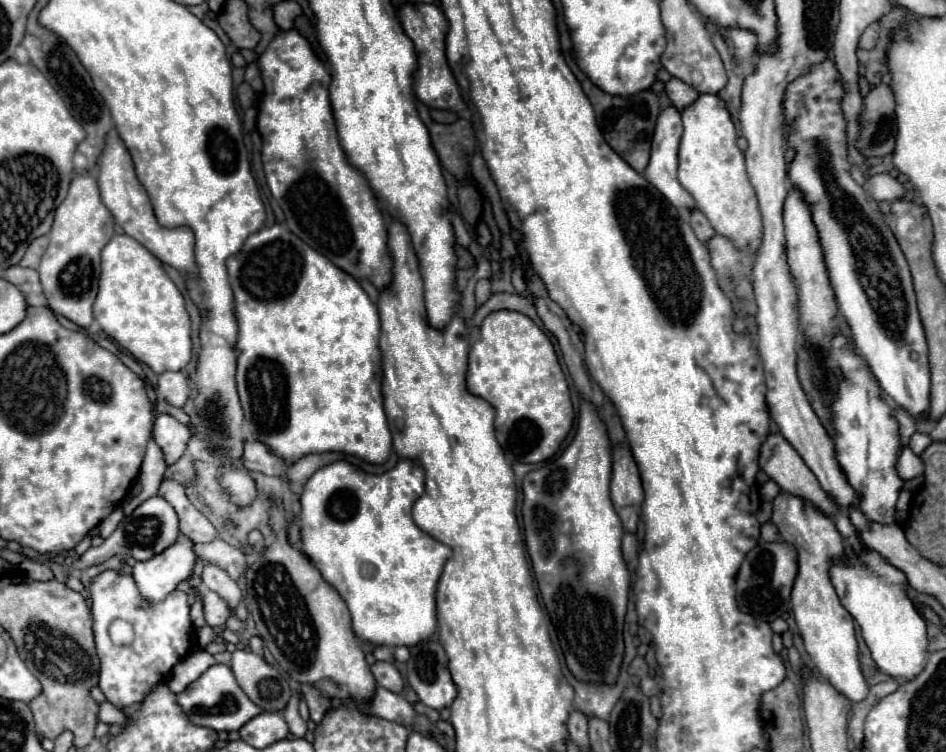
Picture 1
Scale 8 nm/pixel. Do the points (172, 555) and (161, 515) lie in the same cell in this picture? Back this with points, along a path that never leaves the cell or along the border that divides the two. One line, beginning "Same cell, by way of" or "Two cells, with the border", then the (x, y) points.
Two cells, with the border (137, 561), (145, 561), (155, 556), (155, 554), (160, 554), (167, 546), (176, 542), (176, 539), (181, 534)

